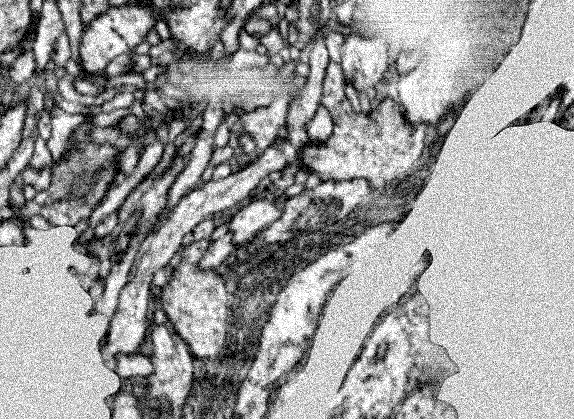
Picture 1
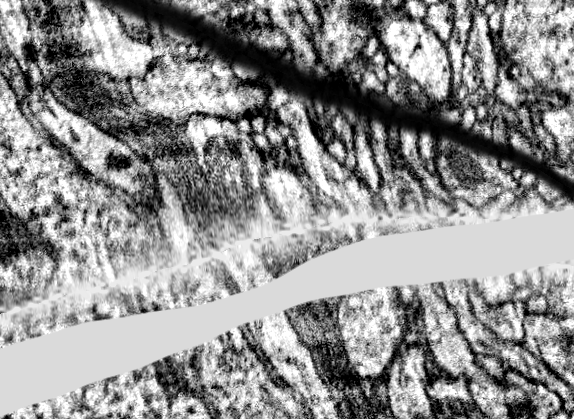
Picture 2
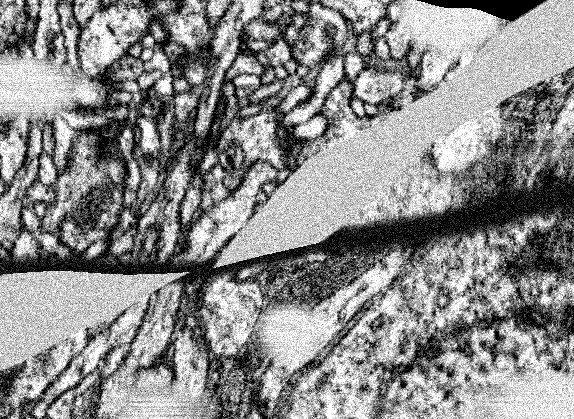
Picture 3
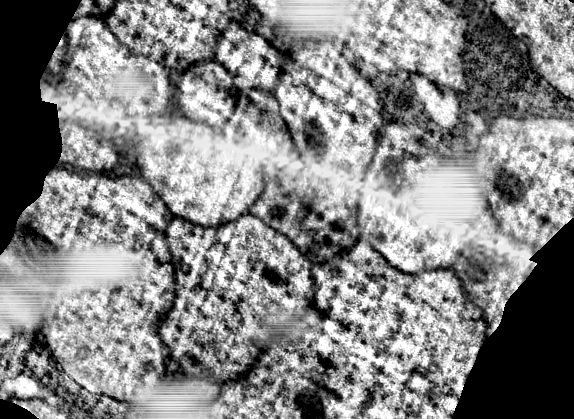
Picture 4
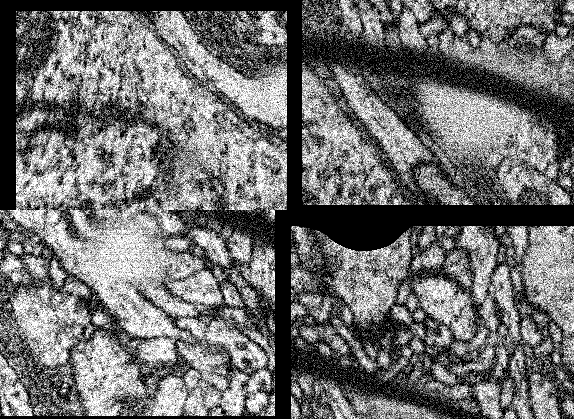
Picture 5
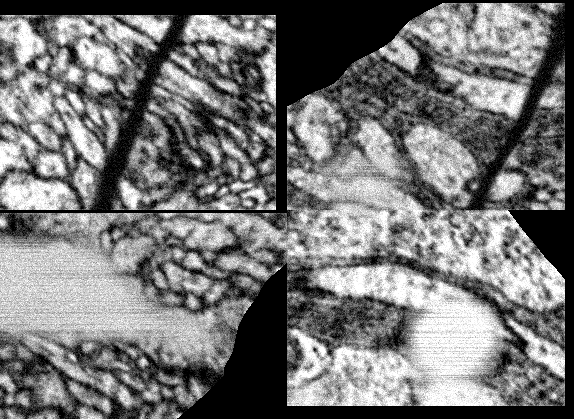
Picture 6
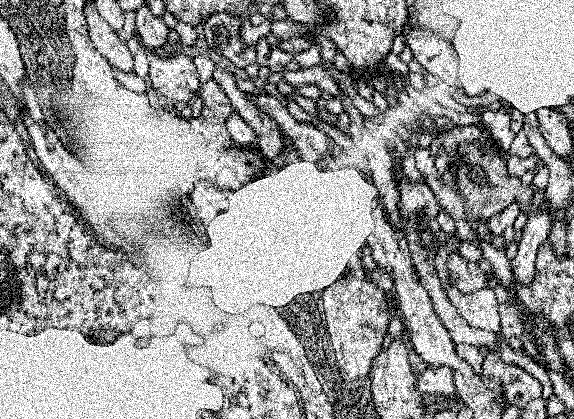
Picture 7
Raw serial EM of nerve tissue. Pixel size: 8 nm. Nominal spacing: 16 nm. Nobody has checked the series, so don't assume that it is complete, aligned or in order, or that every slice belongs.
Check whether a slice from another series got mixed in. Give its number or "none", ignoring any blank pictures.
4

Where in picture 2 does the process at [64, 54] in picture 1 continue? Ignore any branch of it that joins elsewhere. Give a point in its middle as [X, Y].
[472, 79]

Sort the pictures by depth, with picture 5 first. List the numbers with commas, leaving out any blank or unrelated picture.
5, 7, 1, 2, 3, 6

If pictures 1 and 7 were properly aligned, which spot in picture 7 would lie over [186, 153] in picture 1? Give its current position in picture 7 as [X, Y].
[394, 161]

